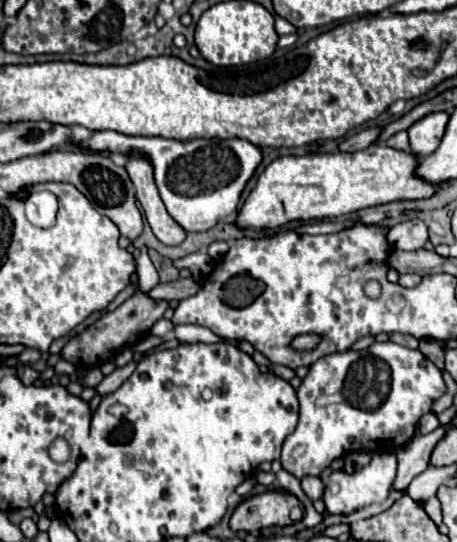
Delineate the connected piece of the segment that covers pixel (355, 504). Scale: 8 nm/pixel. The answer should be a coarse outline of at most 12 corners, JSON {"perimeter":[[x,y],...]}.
{"perimeter":[[396,454],[324,480],[328,514],[384,502],[396,476]]}

